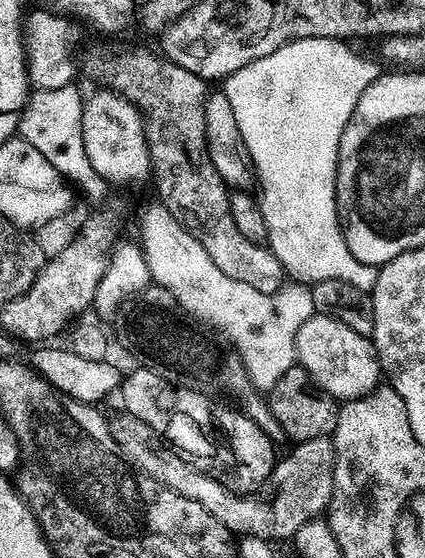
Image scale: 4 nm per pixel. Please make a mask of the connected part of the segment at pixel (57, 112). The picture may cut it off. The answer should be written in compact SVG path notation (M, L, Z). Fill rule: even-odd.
M69 85L60 90L35 90L20 113L18 131L21 138L34 145L71 184L78 189L80 187L90 197L100 197L108 189L108 183L90 165L85 153L81 115L83 100L80 97L76 98L74 88L75 86Z

